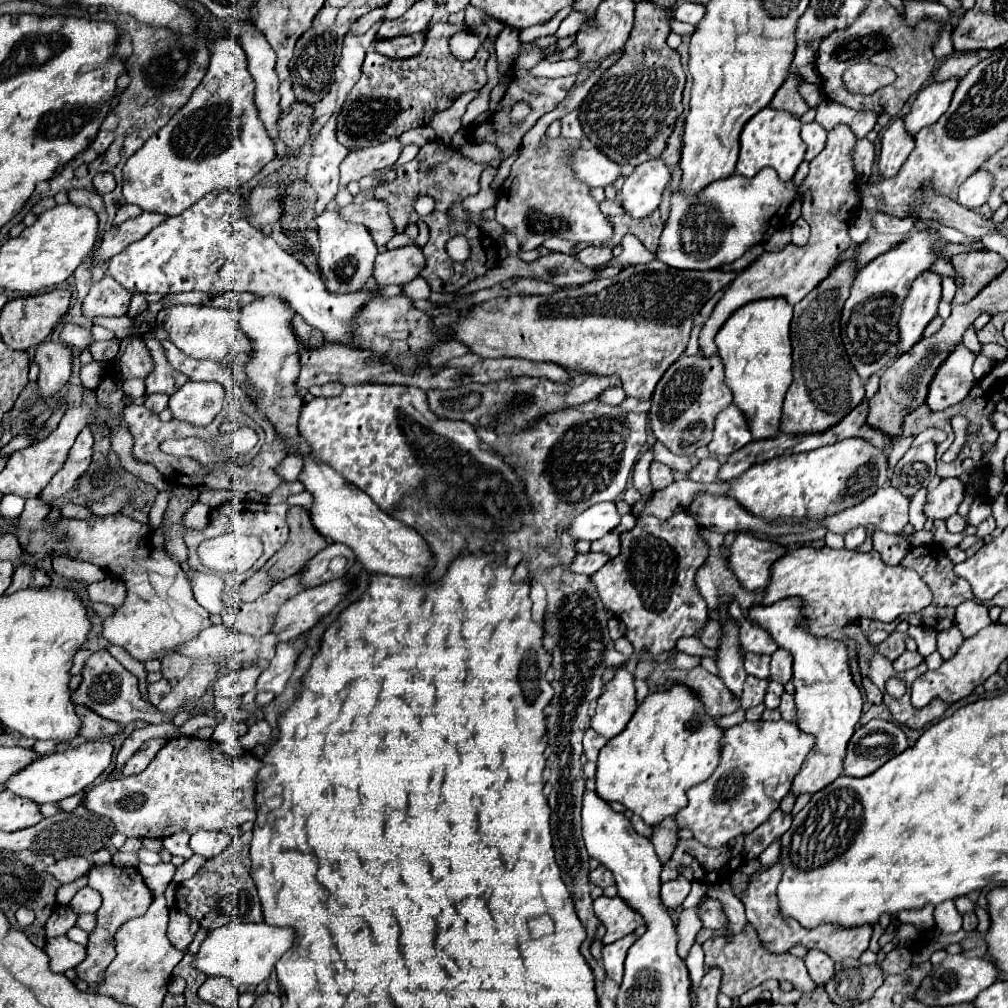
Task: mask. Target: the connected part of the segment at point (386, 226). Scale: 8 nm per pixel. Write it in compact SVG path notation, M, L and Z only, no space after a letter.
M370 199L362 205L352 203L352 205L340 207L338 213L348 223L364 225L370 231L370 235L378 247L386 245L396 235L392 231L392 219L388 215L388 207L384 207L384 203L378 203L376 199Z

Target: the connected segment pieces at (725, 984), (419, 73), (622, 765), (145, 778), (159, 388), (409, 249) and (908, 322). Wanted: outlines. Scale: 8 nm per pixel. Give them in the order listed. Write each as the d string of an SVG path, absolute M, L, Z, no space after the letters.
M748 923L742 933L736 933L730 937L710 937L708 941L702 943L702 949L706 953L706 965L708 967L718 967L722 971L722 985L720 991L726 993L728 997L740 997L742 993L750 991L752 987L762 985L768 979L776 981L790 981L796 989L808 993L816 989L816 983L812 983L804 961L790 955L790 953L770 953L760 941L756 929Z
M436 23L428 31L424 51L416 55L416 59L390 61L384 59L384 55L370 49L362 65L362 77L348 93L342 111L338 115L336 125L338 143L342 143L348 149L360 149L378 145L392 137L400 137L408 129L430 125L432 115L436 111L448 109L462 93L481 90L486 83L485 66L490 55L484 49L482 53L478 51L474 59L468 63L460 63L458 59L454 59L454 55L448 51L448 39L456 31L462 31L462 25Z
M684 687L656 691L648 695L626 729L616 735L598 755L596 793L606 803L618 801L646 825L658 825L664 817L686 807L686 791L708 779L720 761L722 731L718 723L696 707L696 699Z
M178 737L170 739L136 777L120 777L88 789L82 805L108 817L126 837L164 839L181 831L190 835L200 829L222 831L256 819L254 777L258 771L260 759L252 753L232 757L212 739Z
M154 337L146 339L146 347L150 351L150 357L154 359L154 371L152 371L152 375L146 377L146 393L148 395L152 395L152 393L172 395L189 380L188 377L170 367L158 339L154 339Z
M406 245L400 249L378 253L372 277L378 285L404 285L418 277L424 267L424 255L418 247Z
M924 271L914 279L902 303L902 311L898 319L900 341L898 341L896 357L910 351L920 341L926 325L936 317L938 303L940 303L940 291L942 291L940 281L942 281L940 275L932 271Z

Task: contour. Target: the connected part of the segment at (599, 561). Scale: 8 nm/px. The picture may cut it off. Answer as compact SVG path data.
M578 553L574 563L572 563L572 571L574 573L582 573L582 575L594 575L598 569L602 569L606 563L610 561L610 557L606 553Z

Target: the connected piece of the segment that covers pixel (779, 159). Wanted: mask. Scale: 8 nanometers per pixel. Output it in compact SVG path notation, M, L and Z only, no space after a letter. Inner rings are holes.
M772 107L762 109L756 113L746 125L740 135L740 157L736 163L736 171L744 177L754 177L760 169L772 167L780 181L788 181L794 177L798 165L804 161L804 141L800 139L800 119L794 115L788 115L786 111L776 111Z

